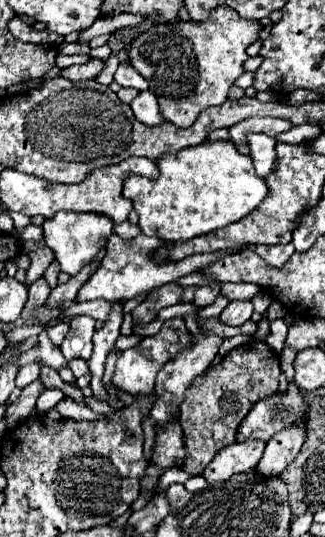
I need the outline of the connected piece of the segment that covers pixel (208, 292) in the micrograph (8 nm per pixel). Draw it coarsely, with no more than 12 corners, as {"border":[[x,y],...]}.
{"border":[[220,285],[200,287],[194,295],[196,307],[208,307],[220,295]]}

